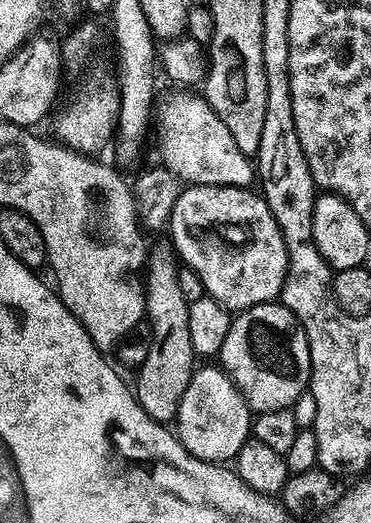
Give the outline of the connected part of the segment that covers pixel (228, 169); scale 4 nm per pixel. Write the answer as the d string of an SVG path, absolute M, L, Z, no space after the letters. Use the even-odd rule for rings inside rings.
M176 90L159 97L154 108L154 134L160 143L160 160L163 167L173 172L183 183L190 186L226 185L245 188L255 181L254 164L244 156L222 118L214 114L203 95L192 90Z

